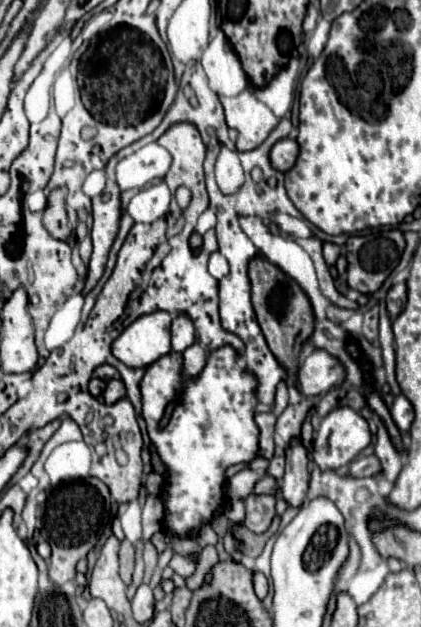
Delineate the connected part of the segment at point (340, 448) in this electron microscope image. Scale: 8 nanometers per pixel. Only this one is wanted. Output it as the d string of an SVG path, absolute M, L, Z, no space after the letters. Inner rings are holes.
M339 406L323 418L323 422L317 430L317 436L313 442L315 444L313 446L313 460L321 470L337 470L337 468L345 466L347 462L351 462L365 446L369 446L369 442L371 442L371 432L369 432L367 420L359 412L355 412L353 408Z

